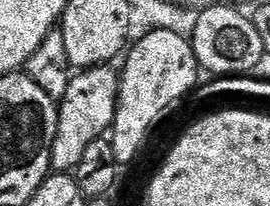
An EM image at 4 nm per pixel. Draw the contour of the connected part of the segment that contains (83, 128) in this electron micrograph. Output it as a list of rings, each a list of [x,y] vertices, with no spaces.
[[[112,66],[96,67],[76,74],[59,103],[58,131],[51,145],[54,172],[72,172],[85,157],[91,143],[112,128],[120,92],[120,74]]]

